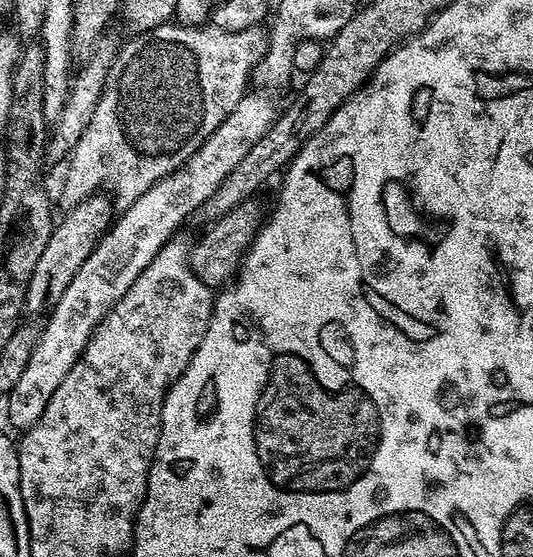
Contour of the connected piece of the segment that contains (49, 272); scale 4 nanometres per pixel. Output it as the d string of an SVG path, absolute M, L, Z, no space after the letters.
M101 196L85 197L64 214L65 218L62 221L60 218L54 224L51 239L47 247L43 247L43 255L39 255L39 263L35 263L35 275L31 275L31 283L27 287L25 309L28 314L41 312L44 314L57 305L63 291L67 291L71 279L75 279L79 267L83 267L87 255L91 255L91 251L114 220L114 202L108 196L107 198Z

